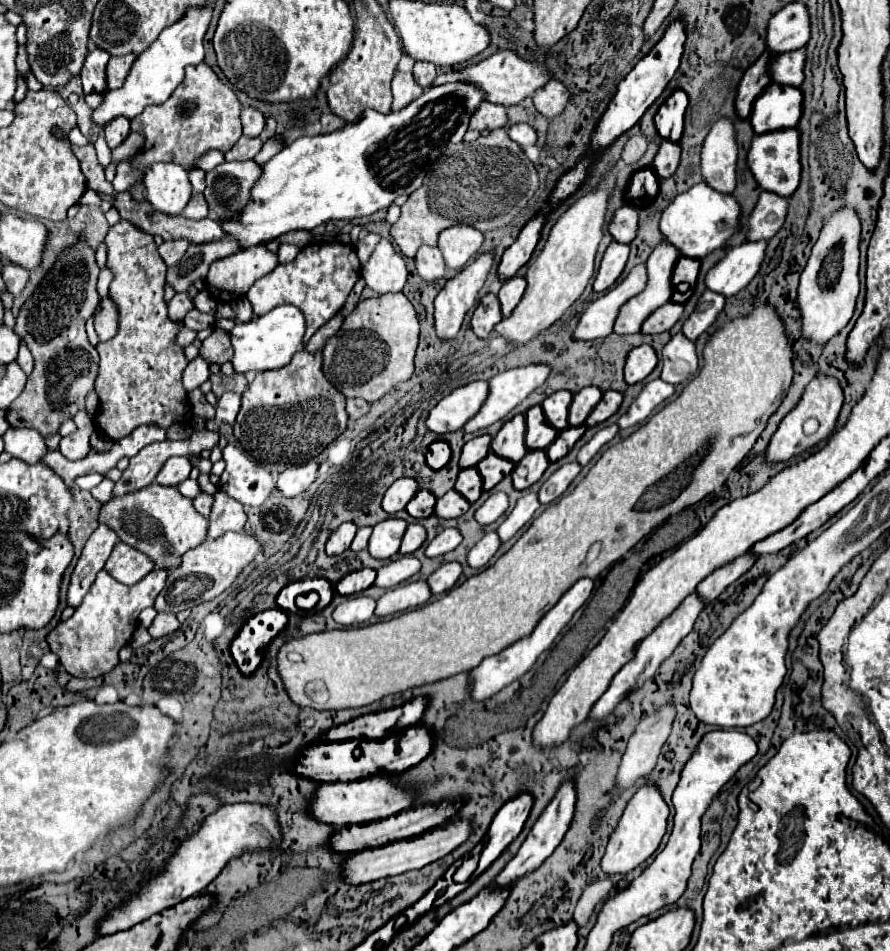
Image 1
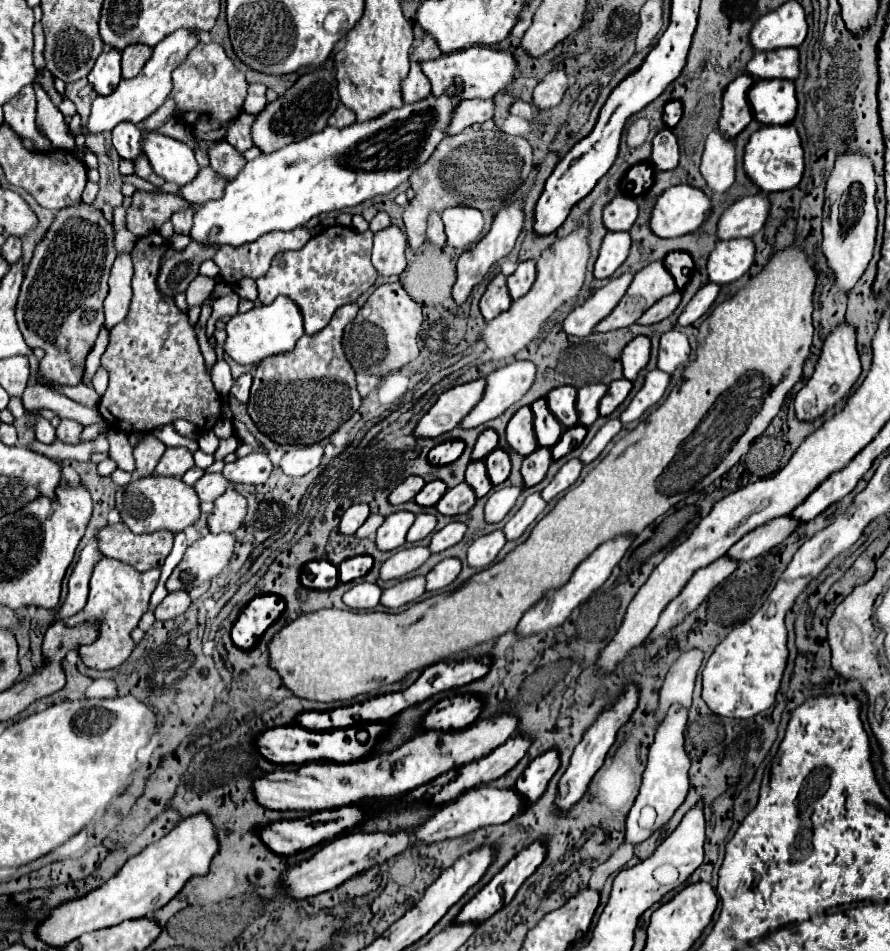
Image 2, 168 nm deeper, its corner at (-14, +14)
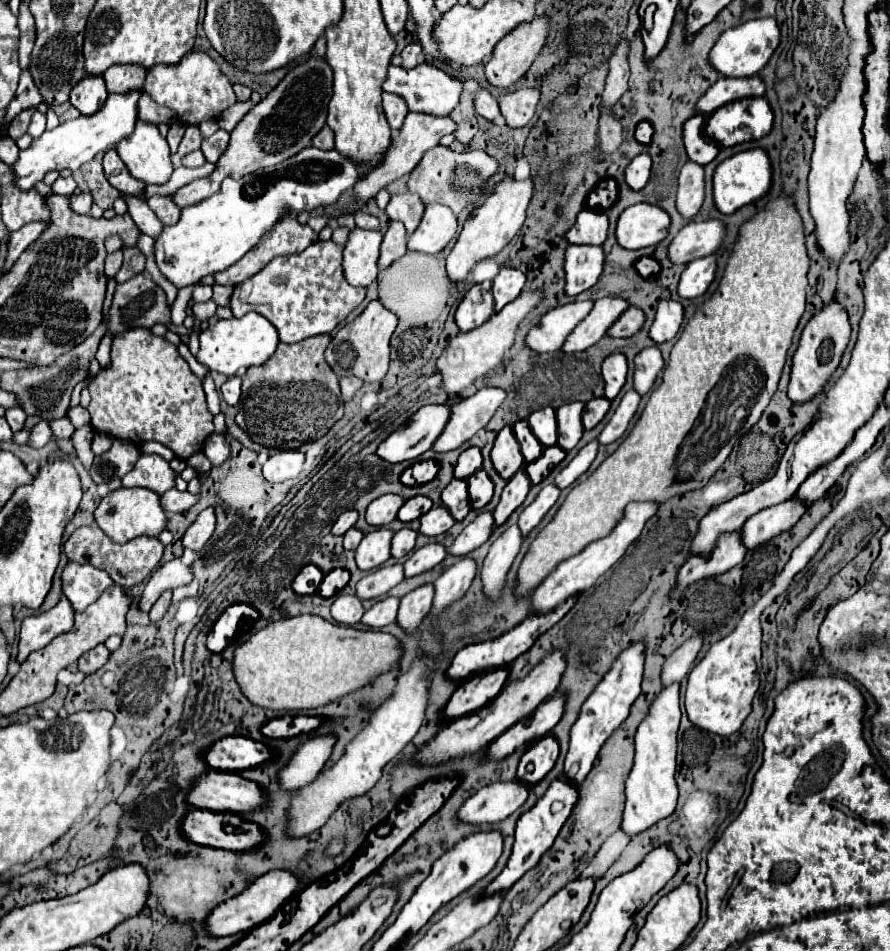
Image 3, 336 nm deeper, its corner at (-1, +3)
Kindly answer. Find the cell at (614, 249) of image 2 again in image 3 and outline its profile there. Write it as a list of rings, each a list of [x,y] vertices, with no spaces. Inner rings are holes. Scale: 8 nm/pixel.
[[[571,245],[565,251],[565,273],[567,273],[567,295],[579,295],[591,289],[605,265],[605,251],[603,247],[595,245]]]

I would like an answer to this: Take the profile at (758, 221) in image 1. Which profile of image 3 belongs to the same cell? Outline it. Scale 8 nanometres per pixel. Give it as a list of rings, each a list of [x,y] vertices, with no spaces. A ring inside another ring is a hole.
[[[707,219],[701,223],[685,225],[669,245],[669,259],[673,263],[689,263],[693,259],[711,255],[725,239],[725,223]]]

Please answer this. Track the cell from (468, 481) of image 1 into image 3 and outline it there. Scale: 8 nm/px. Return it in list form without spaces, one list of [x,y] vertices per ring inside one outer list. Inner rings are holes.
[[[453,479],[441,493],[441,503],[447,505],[447,509],[451,511],[451,515],[461,521],[469,511],[471,511],[471,503],[469,503],[469,491],[467,491],[467,483],[463,479]]]

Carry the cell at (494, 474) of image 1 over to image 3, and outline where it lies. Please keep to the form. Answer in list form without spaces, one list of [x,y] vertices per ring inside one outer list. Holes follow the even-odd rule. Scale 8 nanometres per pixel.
[[[483,469],[473,473],[467,479],[467,485],[469,485],[469,499],[471,499],[473,509],[481,509],[491,501],[495,485],[493,485],[493,481],[489,479],[489,475]]]

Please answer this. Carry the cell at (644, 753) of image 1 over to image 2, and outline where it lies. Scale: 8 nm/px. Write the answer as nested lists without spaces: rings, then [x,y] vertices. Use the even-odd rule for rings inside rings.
[[[688,650],[676,658],[672,668],[668,670],[668,676],[660,688],[660,706],[658,706],[658,722],[664,718],[668,708],[672,704],[682,704],[690,708],[692,704],[692,690],[694,690],[694,680],[702,664],[702,650]]]

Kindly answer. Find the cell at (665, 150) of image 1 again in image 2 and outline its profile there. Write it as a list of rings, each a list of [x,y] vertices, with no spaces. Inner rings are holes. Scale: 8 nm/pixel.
[[[670,128],[660,130],[652,140],[652,160],[650,160],[652,166],[656,170],[672,170],[676,168],[678,158],[680,158],[680,152],[678,152],[676,136],[672,134]]]

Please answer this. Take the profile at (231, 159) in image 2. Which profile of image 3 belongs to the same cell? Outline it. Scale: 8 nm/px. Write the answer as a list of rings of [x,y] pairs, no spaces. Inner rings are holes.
[[[197,149],[197,151],[189,153],[189,155],[185,155],[181,163],[183,163],[185,167],[201,167],[201,165],[205,165],[205,163],[207,163],[207,159],[205,159],[203,151],[201,151],[201,149]]]

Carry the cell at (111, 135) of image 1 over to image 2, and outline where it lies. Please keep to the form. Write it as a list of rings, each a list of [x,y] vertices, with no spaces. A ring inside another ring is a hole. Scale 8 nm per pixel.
[[[120,122],[114,130],[112,130],[112,144],[118,152],[120,158],[124,160],[138,160],[140,154],[142,154],[142,148],[140,148],[140,130],[138,126],[130,124],[130,122]]]

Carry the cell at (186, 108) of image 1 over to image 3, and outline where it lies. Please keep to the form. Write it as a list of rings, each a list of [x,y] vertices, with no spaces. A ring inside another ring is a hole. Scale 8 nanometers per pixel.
[[[189,51],[175,65],[155,65],[149,69],[143,91],[151,95],[153,101],[165,105],[177,113],[177,117],[189,125],[197,123],[203,115],[203,121],[217,121],[225,109],[235,103],[235,93],[229,79],[219,71],[217,63],[203,51]]]

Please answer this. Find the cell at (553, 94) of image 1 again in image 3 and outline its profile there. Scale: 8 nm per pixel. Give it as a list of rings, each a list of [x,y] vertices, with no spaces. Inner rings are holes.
[[[517,89],[501,97],[499,107],[507,125],[525,127],[533,119],[539,99],[541,99],[541,91],[537,89]]]

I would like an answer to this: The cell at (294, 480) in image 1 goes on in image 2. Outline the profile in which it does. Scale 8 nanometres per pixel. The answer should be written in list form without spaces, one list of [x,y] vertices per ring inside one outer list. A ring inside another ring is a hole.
[[[306,444],[306,446],[292,446],[280,460],[278,466],[288,476],[304,476],[314,470],[324,454],[326,444]]]

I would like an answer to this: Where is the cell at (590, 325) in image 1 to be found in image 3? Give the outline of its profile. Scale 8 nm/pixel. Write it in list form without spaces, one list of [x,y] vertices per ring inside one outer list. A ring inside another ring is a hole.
[[[593,299],[581,303],[569,303],[563,307],[551,309],[537,327],[527,333],[527,345],[537,353],[559,351],[571,331],[585,319],[593,309]]]

